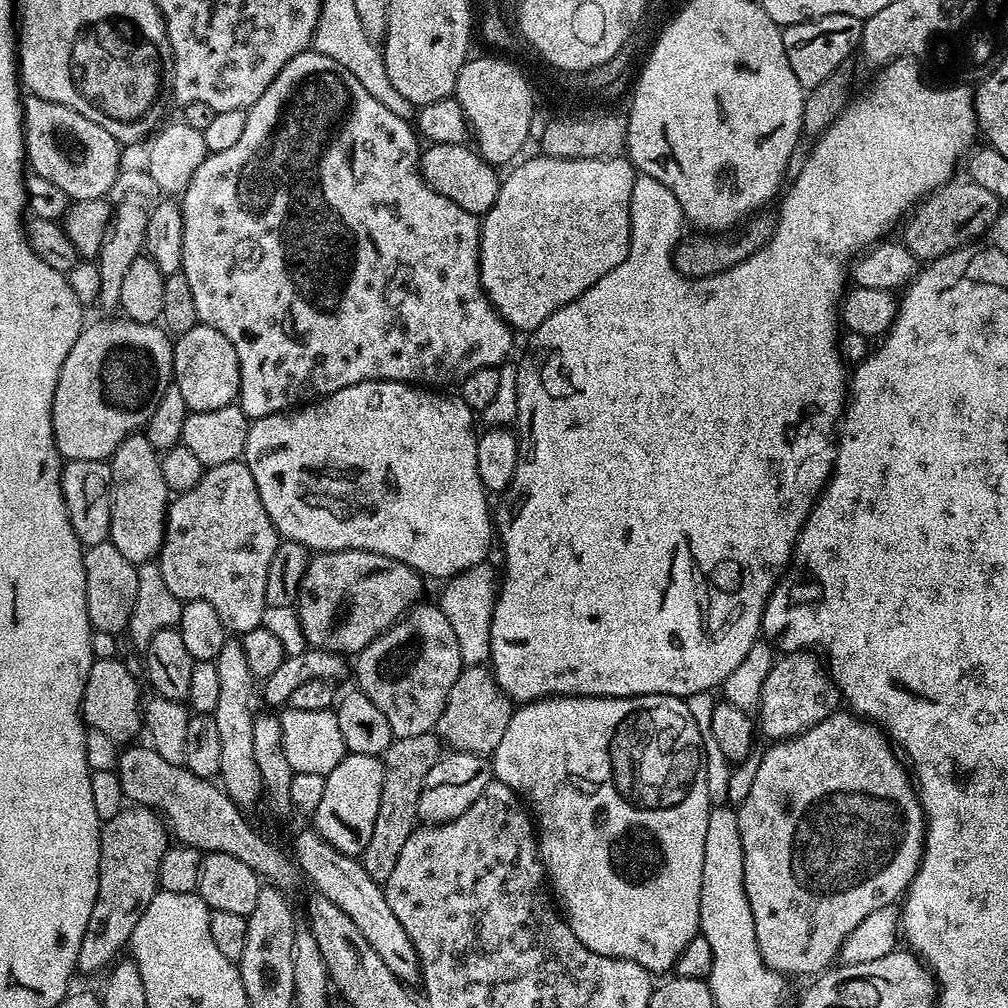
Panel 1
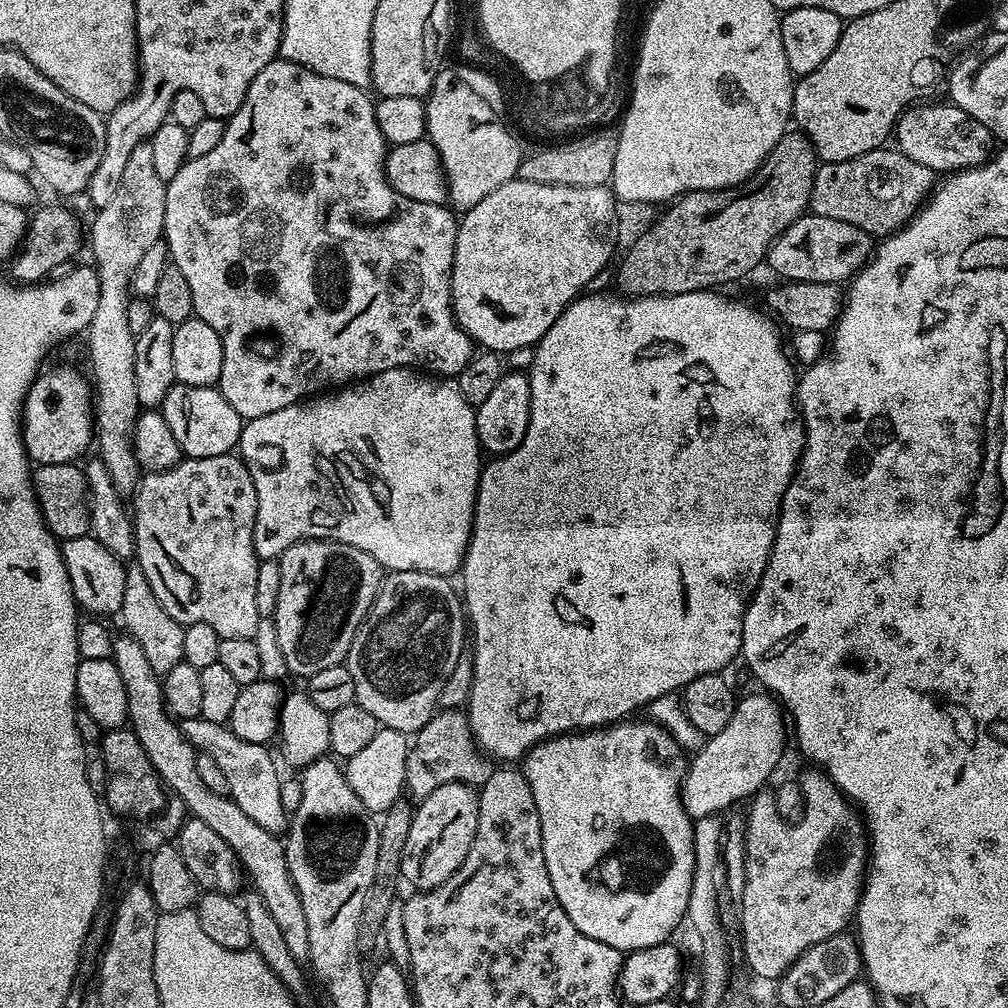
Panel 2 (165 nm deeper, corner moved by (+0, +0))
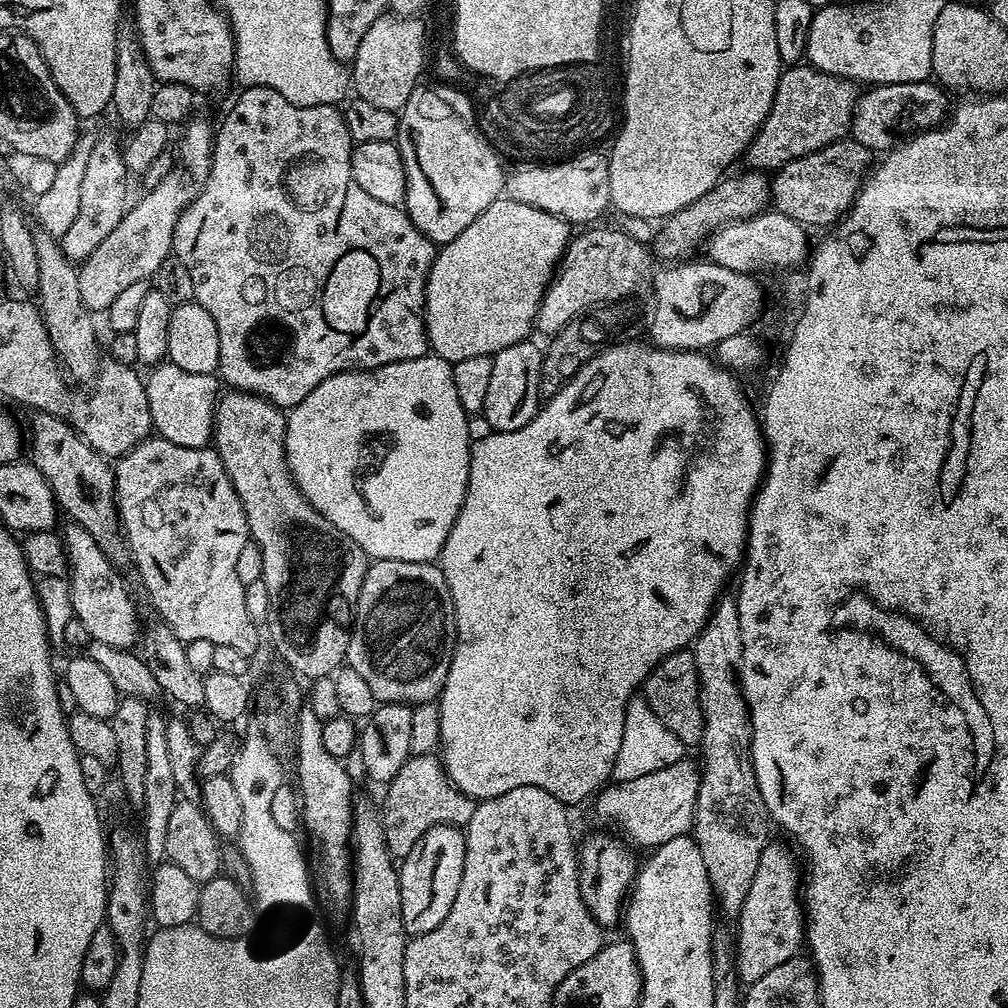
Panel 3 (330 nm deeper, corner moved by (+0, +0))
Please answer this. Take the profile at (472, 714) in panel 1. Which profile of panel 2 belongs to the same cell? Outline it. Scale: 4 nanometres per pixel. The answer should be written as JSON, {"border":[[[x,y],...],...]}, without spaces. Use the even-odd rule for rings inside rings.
{"border":[[[445,708],[437,711],[430,722],[415,733],[408,749],[404,782],[409,793],[412,791],[416,798],[423,798],[434,794],[438,786],[446,786],[450,782],[482,785],[486,778],[490,778],[493,767],[493,761],[480,751],[467,715],[454,708]]]}

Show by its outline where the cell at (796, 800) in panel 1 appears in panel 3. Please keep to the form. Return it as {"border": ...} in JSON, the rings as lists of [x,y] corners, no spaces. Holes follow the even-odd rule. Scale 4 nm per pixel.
{"border":[[[776,842],[762,850],[750,894],[742,902],[738,917],[740,925],[734,928],[734,965],[741,985],[758,982],[774,966],[782,966],[791,956],[801,951],[806,940],[806,909],[802,903],[802,872],[796,869],[796,860]]]}

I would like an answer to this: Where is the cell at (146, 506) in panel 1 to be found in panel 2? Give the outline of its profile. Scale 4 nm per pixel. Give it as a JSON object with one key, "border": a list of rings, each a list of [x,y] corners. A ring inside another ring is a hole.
{"border":[[[145,142],[134,146],[134,150],[130,153],[130,158],[126,161],[122,179],[118,181],[118,190],[114,194],[114,198],[110,198],[110,202],[106,202],[106,206],[99,209],[95,215],[96,217],[92,220],[92,256],[96,259],[94,270],[98,274],[98,307],[95,308],[94,318],[90,318],[86,329],[86,337],[88,336],[88,356],[92,362],[93,373],[91,372],[91,375],[94,379],[94,428],[98,433],[98,444],[100,440],[98,458],[105,464],[105,468],[109,471],[114,486],[121,494],[127,494],[127,492],[128,494],[132,494],[135,493],[136,486],[140,483],[140,477],[142,475],[141,466],[134,458],[134,450],[132,449],[132,431],[136,428],[136,418],[140,415],[142,409],[138,402],[138,386],[134,382],[134,346],[136,345],[136,336],[130,330],[129,324],[126,323],[126,310],[128,309],[128,301],[130,299],[134,266],[138,266],[138,261],[141,260],[143,252],[150,246],[154,246],[154,242],[162,239],[164,235],[164,219],[166,218],[166,182],[162,178],[158,178],[158,174],[154,170],[154,150],[152,149],[151,143]]]}

